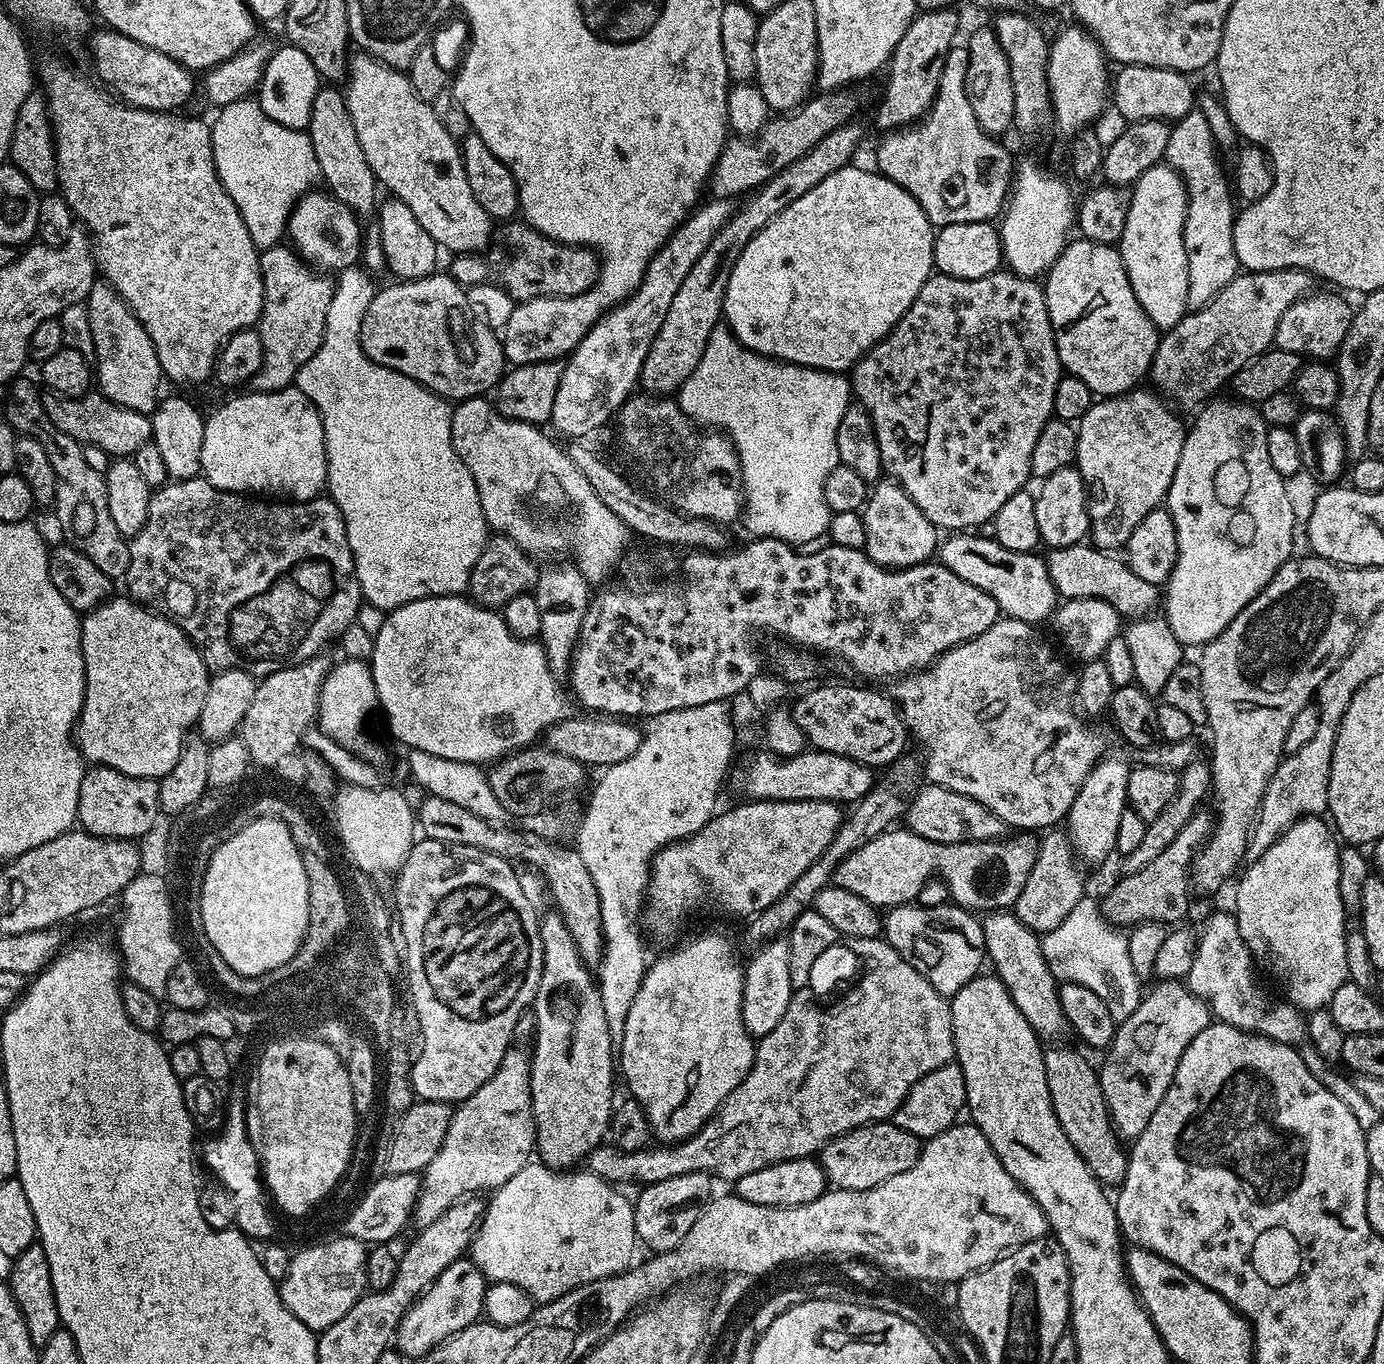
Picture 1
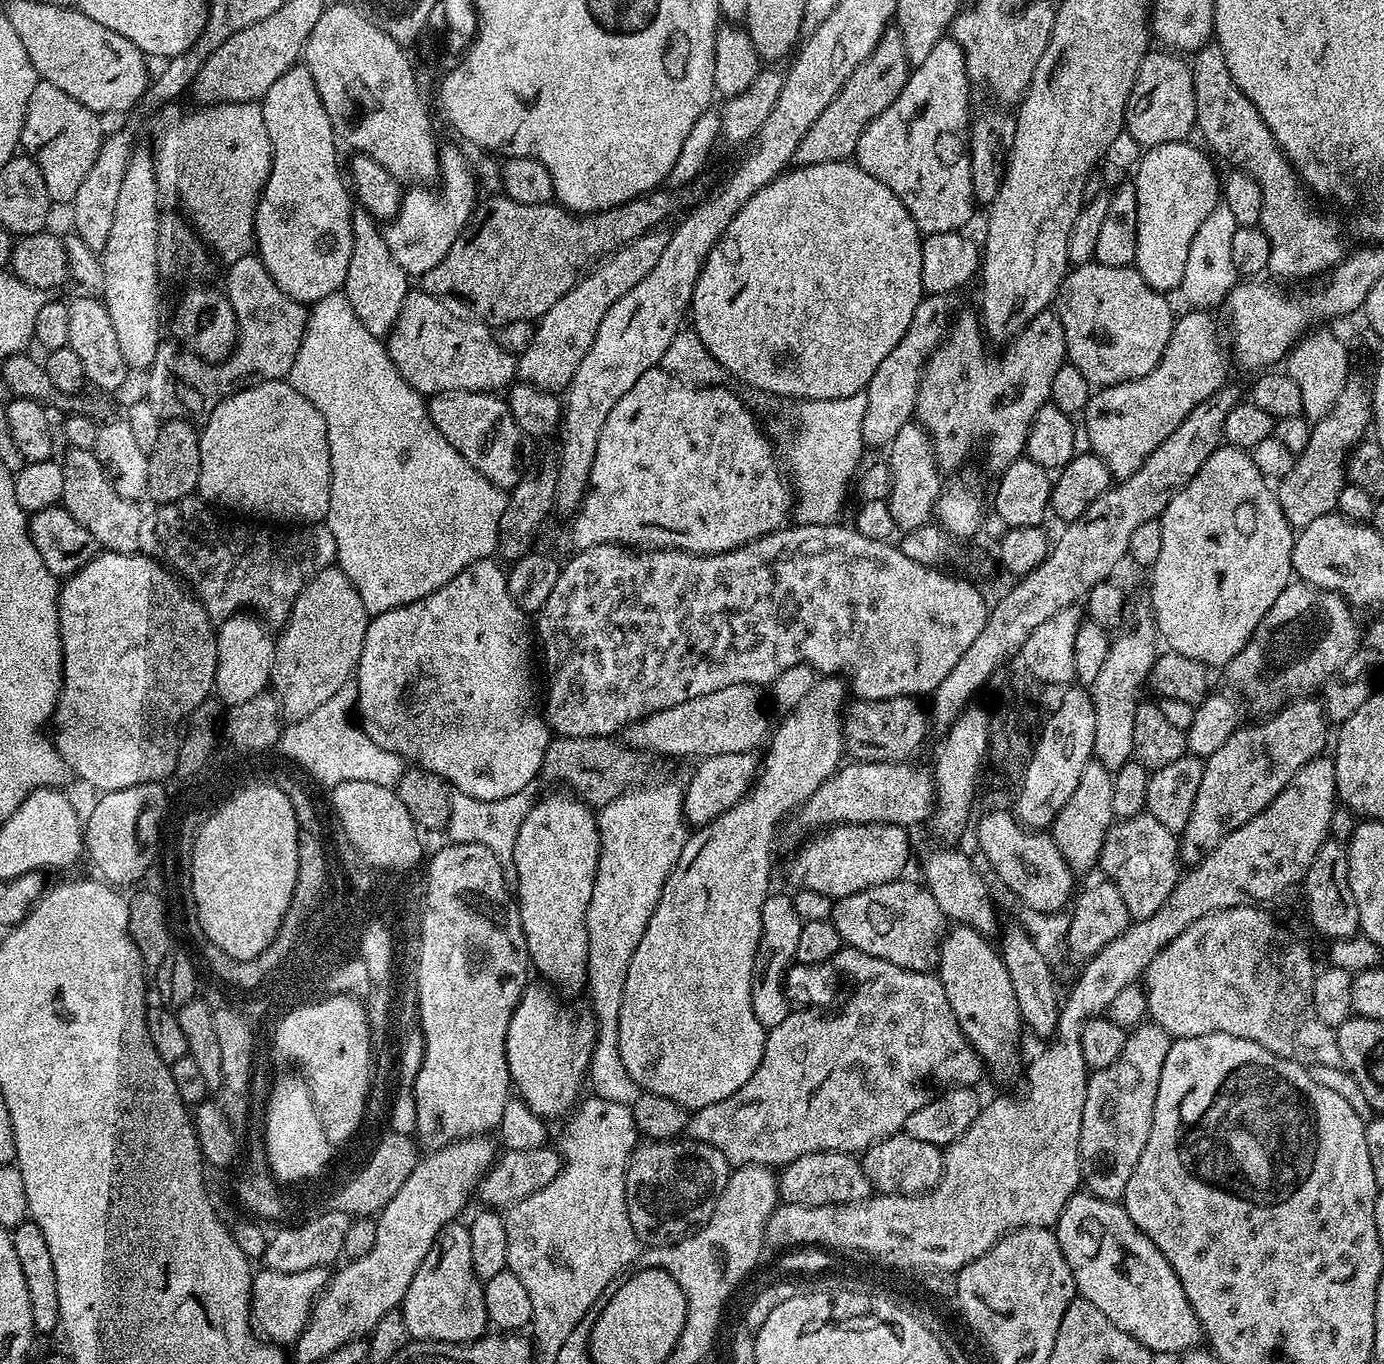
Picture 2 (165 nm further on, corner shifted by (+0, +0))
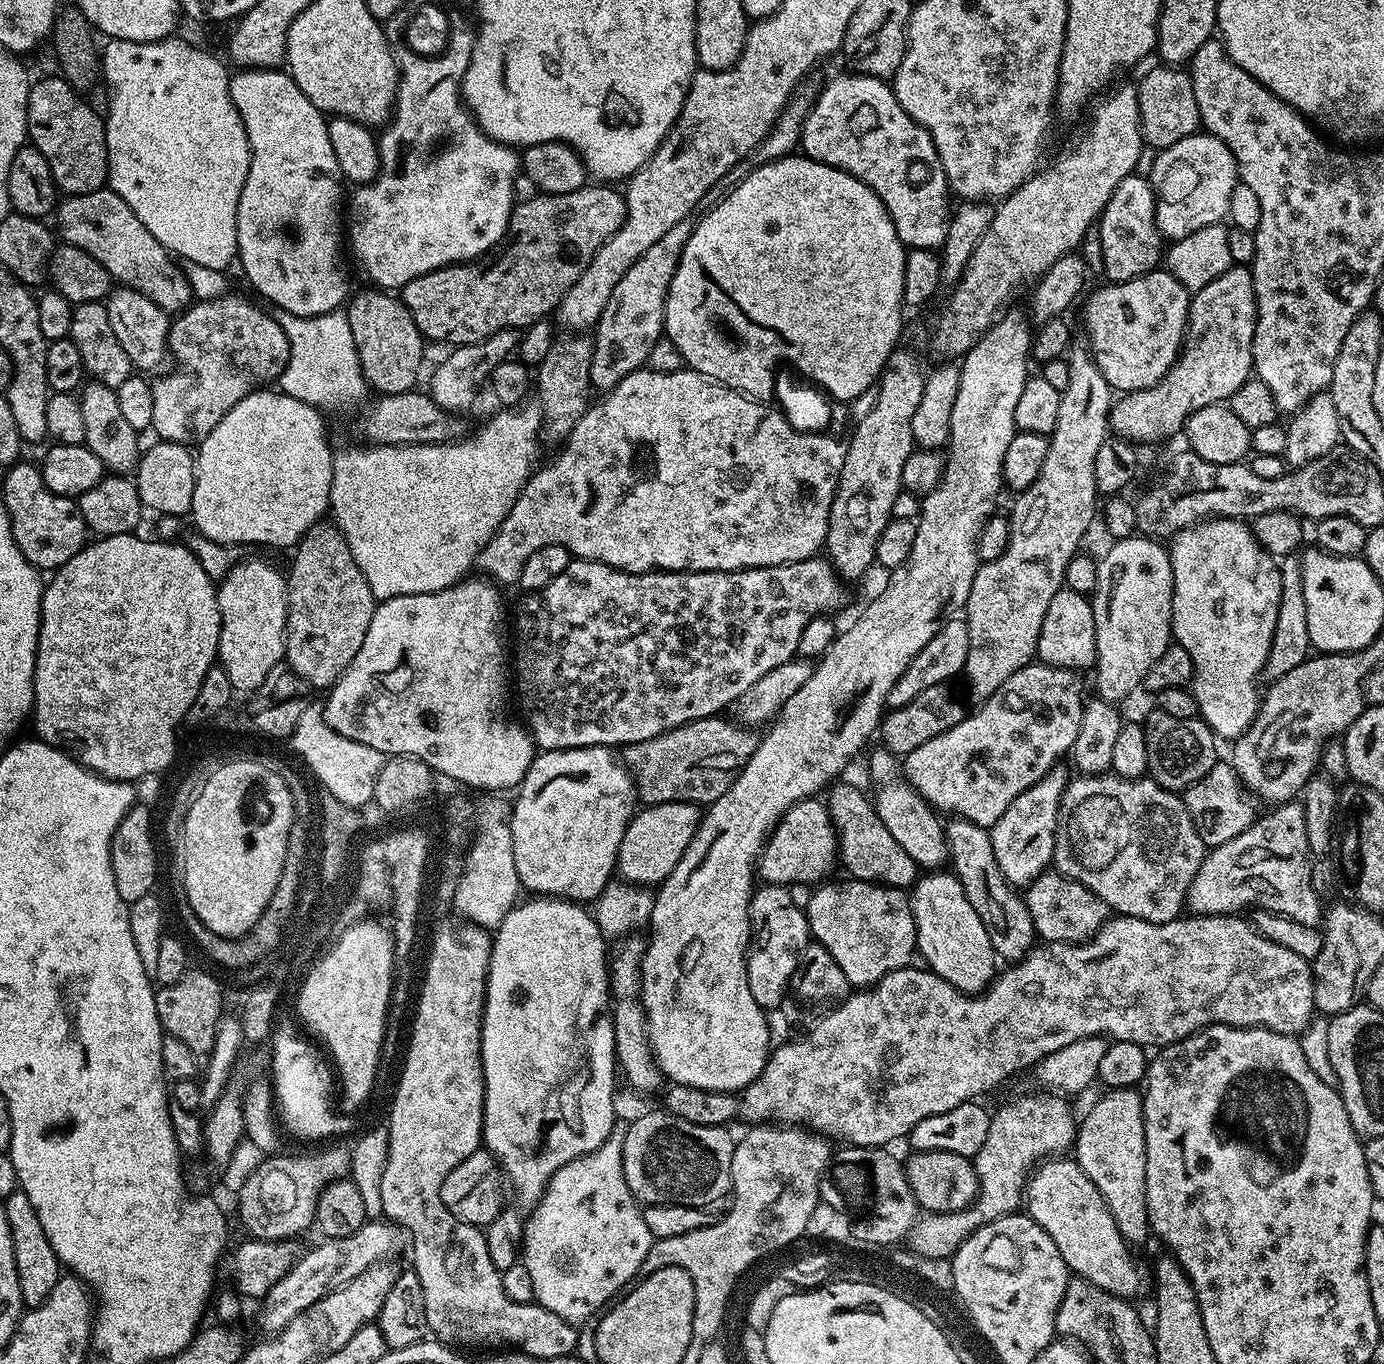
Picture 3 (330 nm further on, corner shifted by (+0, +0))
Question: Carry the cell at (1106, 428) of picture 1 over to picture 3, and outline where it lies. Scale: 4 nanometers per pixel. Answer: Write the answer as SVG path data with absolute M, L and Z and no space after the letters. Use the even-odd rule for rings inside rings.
M1233 266L1214 282L1195 289L1188 301L1188 326L1184 330L1184 343L1172 369L1158 383L1137 392L1125 392L1112 405L1110 428L1115 435L1133 442L1164 440L1183 429L1188 416L1202 406L1231 401L1234 390L1253 375L1252 347L1256 325L1256 295L1251 271L1244 266Z

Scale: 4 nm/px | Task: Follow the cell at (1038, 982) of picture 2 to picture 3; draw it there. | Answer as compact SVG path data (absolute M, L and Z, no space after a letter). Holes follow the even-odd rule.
M952 818L949 821L943 827L944 837L948 843L948 858L951 871L962 882L962 890L966 894L966 898L970 898L970 906L974 906L978 918L982 918L982 926L986 926L986 934L990 934L990 942L994 946L997 957L1001 961L1008 960L1004 962L1023 960L1025 954L1032 951L1037 943L1036 927L1030 918L1030 910L1025 897L1008 883L1008 880L1002 874L1002 869L998 867L998 858L994 858L991 831L969 820Z

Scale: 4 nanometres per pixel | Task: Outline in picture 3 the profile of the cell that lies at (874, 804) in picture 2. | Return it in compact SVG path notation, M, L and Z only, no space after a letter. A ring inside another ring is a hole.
M1039 662L1027 664L1022 670L1010 674L1010 678L1006 678L1006 682L977 707L980 708L977 712L969 711L950 730L938 734L938 738L930 738L930 742L922 742L918 750L903 757L904 779L922 794L927 804L941 813L952 812L948 814L991 829L992 824L1006 814L1006 806L1010 806L1018 794L1030 790L1034 782L1041 780L1063 761L1060 760L1063 756L1065 759L1071 753L1086 703L1080 676L1079 671L1070 668L1055 668Z

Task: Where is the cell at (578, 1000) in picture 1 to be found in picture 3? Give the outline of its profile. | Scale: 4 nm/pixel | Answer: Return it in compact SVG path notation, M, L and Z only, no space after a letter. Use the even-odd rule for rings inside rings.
M610 748L541 751L516 794L511 821L521 885L532 894L595 902L613 879L622 834L638 808L636 783L617 753Z

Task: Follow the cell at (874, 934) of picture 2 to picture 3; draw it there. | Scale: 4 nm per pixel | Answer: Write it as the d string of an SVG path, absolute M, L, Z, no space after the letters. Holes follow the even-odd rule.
M843 879L837 884L821 883L813 891L806 909L808 931L815 943L830 950L834 962L842 966L849 985L871 986L886 974L909 967L908 959L916 952L916 923L910 896L902 888Z

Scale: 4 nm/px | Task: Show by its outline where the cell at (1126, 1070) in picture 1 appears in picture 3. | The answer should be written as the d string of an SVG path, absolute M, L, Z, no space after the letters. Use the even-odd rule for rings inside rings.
M1114 1088L1079 1121L1074 1159L1102 1194L1114 1222L1129 1246L1150 1240L1146 1206L1146 1130L1144 1097L1136 1088Z

